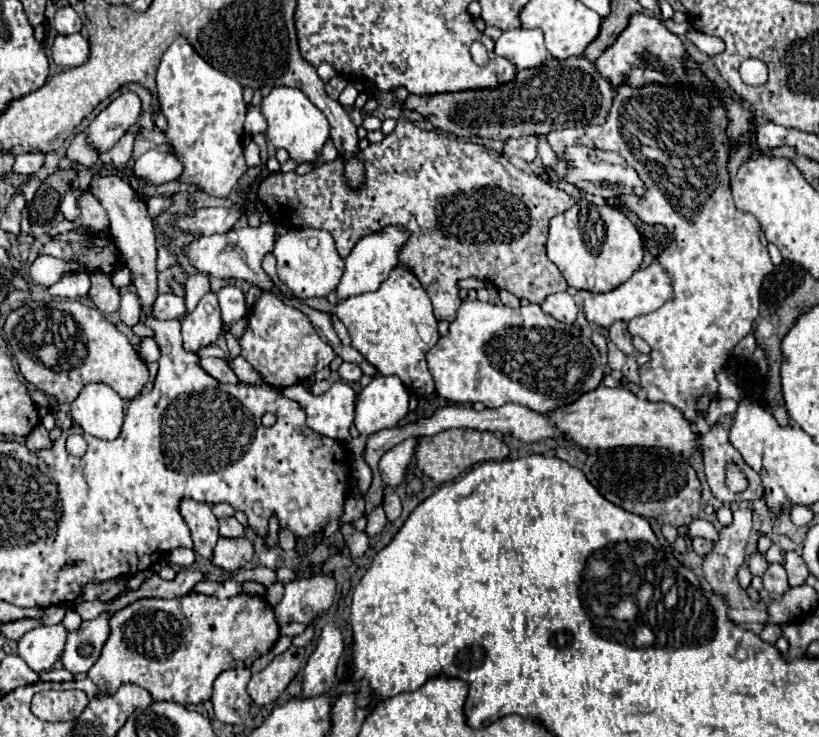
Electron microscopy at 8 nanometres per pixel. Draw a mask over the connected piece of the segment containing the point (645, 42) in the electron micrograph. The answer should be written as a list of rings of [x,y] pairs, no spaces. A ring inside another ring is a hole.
[[[644,13],[632,15],[628,21],[628,27],[618,35],[616,43],[608,47],[600,59],[596,59],[598,71],[612,83],[620,83],[620,75],[628,75],[628,83],[632,87],[642,87],[650,81],[656,81],[660,85],[674,85],[674,83],[692,83],[696,87],[702,87],[706,83],[700,69],[688,71],[682,65],[682,59],[688,57],[686,49],[678,35],[670,33],[656,17],[648,17]]]

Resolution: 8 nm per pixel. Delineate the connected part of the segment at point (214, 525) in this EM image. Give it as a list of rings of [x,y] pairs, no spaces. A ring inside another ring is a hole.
[[[182,499],[180,501],[180,515],[190,527],[194,551],[202,555],[204,559],[212,557],[214,545],[218,541],[218,519],[214,517],[208,503],[200,503],[194,499]]]

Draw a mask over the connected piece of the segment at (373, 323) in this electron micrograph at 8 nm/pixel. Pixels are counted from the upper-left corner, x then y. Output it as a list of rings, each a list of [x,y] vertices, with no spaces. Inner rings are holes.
[[[271,252],[265,255],[264,259],[262,260],[262,267],[266,271],[266,273],[269,275],[269,277],[274,281],[275,285],[284,293],[286,296],[292,298],[292,299],[298,299],[299,301],[302,301],[303,303],[306,303],[308,306],[318,309],[322,312],[332,311],[333,313],[336,313],[338,315],[338,319],[346,325],[346,329],[348,329],[348,333],[350,333],[350,337],[352,337],[352,347],[366,359],[366,361],[370,361],[382,375],[398,375],[400,379],[402,379],[402,383],[406,385],[406,389],[412,393],[412,395],[416,395],[416,397],[428,397],[428,395],[432,395],[434,393],[434,381],[432,381],[432,375],[430,375],[430,371],[428,371],[428,363],[426,363],[426,353],[428,353],[428,349],[438,341],[438,323],[436,323],[436,317],[434,317],[434,313],[432,313],[432,303],[430,303],[430,297],[426,295],[426,291],[424,291],[424,287],[420,285],[420,281],[414,277],[414,273],[412,271],[408,271],[406,267],[394,267],[392,271],[390,271],[390,275],[388,275],[388,279],[376,289],[376,291],[372,291],[372,293],[362,293],[362,295],[356,295],[356,297],[348,297],[348,299],[344,299],[344,301],[340,301],[338,305],[331,305],[327,298],[308,298],[308,299],[300,299],[299,297],[296,297],[293,295],[293,293],[282,283],[278,276],[276,275],[276,259],[272,255]],[[422,323],[424,325],[428,325],[430,329],[434,329],[436,333],[430,337],[430,341],[426,341],[426,339],[422,339],[422,335],[420,335],[420,327],[422,327]]]

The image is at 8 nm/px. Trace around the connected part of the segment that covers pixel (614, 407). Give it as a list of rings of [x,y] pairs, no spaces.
[[[596,387],[596,391],[588,391],[584,395],[580,395],[580,399],[576,399],[574,403],[570,403],[568,407],[558,407],[556,411],[548,413],[548,419],[552,425],[556,425],[560,429],[560,433],[564,435],[564,439],[574,441],[576,445],[584,447],[584,449],[614,449],[614,447],[666,447],[672,449],[676,453],[682,455],[692,455],[698,449],[696,443],[696,433],[690,427],[690,421],[672,405],[668,403],[652,403],[648,399],[638,399],[634,393],[630,393],[628,389],[616,387]]]

